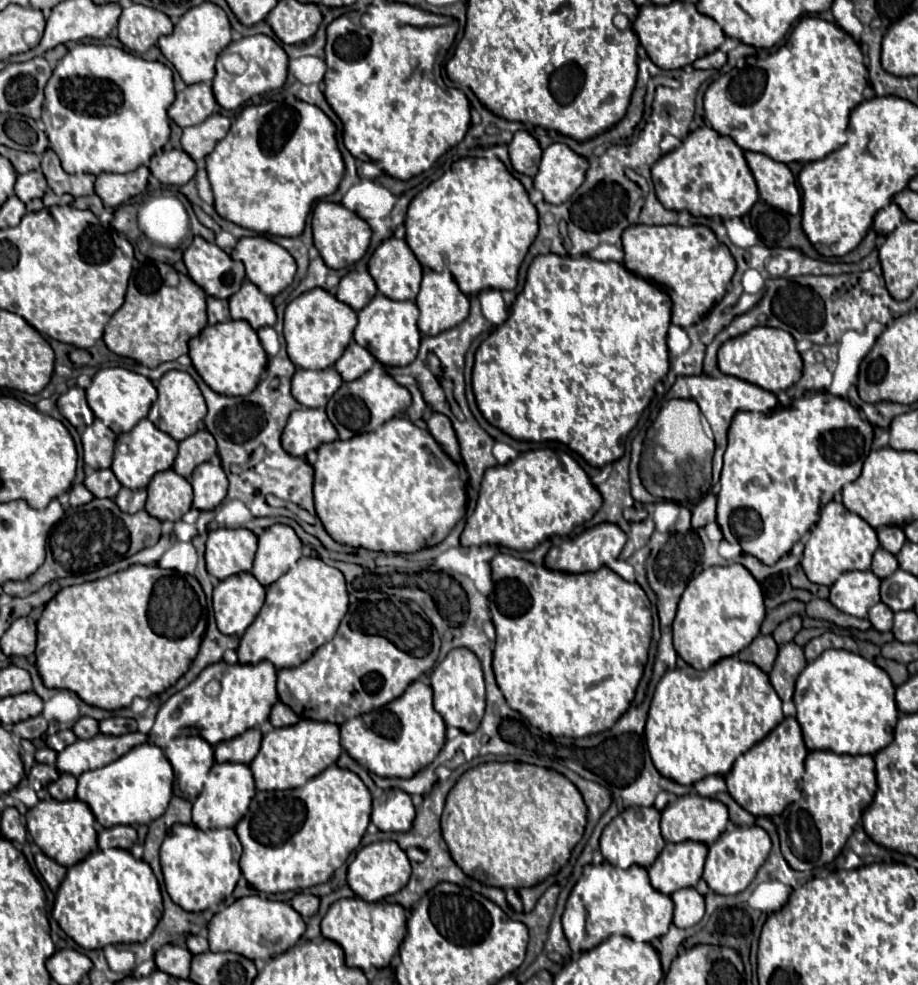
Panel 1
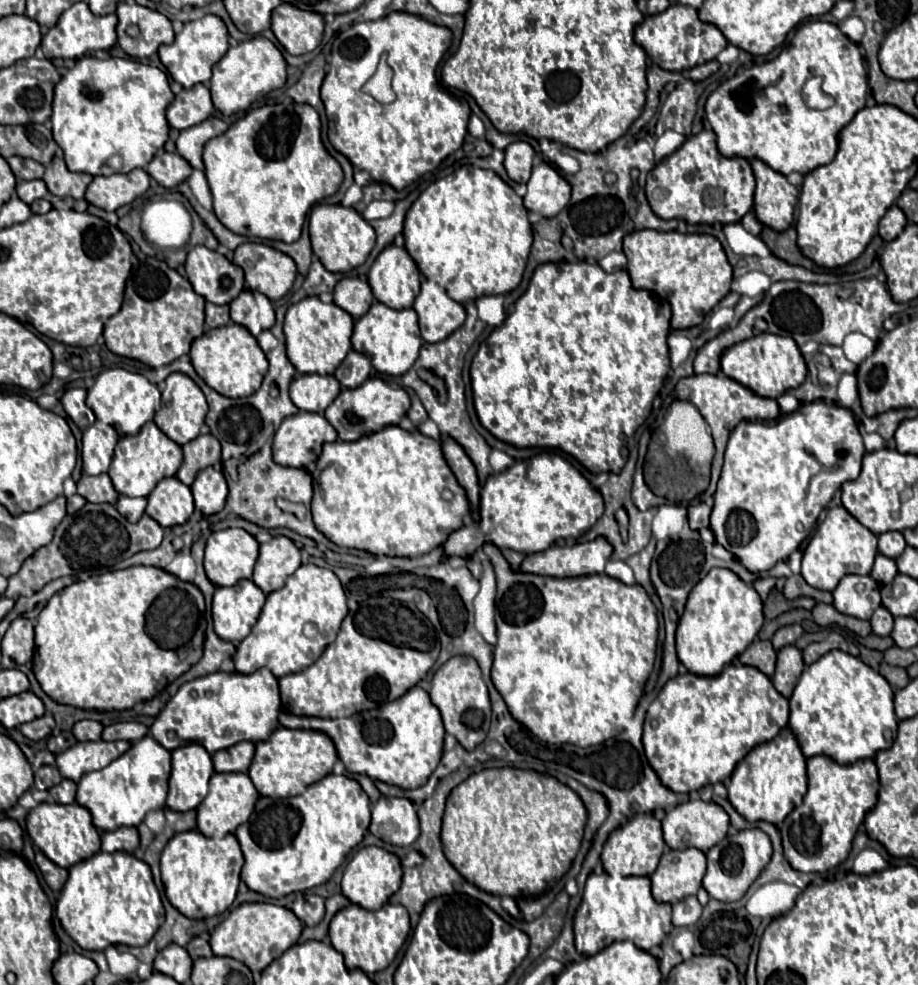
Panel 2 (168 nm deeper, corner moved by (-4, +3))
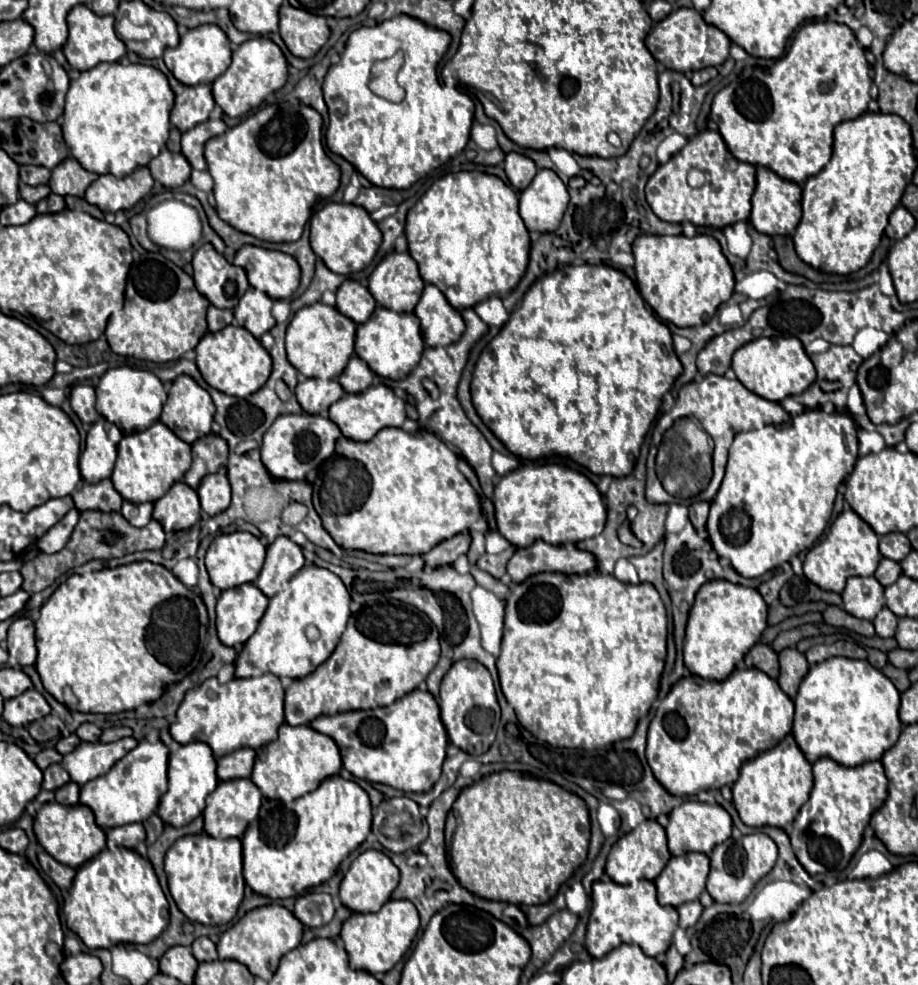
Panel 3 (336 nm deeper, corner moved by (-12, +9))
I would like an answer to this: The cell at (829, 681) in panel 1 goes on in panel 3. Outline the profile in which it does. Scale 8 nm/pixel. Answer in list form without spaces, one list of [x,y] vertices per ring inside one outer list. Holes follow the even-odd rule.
[[[845,656],[827,658],[809,668],[795,696],[793,736],[809,762],[823,756],[843,766],[881,760],[883,752],[899,740],[901,728],[899,690],[867,660]]]

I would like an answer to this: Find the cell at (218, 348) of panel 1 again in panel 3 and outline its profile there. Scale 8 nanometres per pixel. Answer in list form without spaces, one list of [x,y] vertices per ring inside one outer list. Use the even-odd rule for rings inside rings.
[[[229,324],[227,328],[219,330],[219,332],[207,332],[201,338],[201,342],[197,344],[195,352],[197,352],[197,358],[195,358],[197,368],[201,370],[207,384],[229,394],[229,396],[245,398],[245,396],[257,392],[267,382],[267,378],[271,374],[269,352],[243,326]]]

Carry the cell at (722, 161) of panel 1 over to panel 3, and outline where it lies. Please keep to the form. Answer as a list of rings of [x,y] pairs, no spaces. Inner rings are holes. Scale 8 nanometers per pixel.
[[[705,130],[689,138],[681,152],[655,170],[645,186],[645,194],[651,210],[665,222],[691,222],[695,226],[725,228],[749,218],[755,180],[755,166],[735,160],[727,150],[721,134],[715,130]],[[691,168],[705,172],[707,182],[701,188],[691,188],[687,184],[687,174]]]

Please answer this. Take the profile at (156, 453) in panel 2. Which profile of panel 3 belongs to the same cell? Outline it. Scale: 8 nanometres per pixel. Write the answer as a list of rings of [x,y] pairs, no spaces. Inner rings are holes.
[[[155,422],[143,432],[123,436],[117,448],[117,462],[111,474],[115,490],[129,502],[155,502],[173,482],[181,480],[191,466],[191,446],[177,438],[163,422]]]

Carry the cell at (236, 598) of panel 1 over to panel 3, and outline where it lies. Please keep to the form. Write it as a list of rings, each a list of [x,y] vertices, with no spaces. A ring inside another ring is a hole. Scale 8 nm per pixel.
[[[251,582],[223,590],[217,600],[217,634],[225,646],[245,642],[265,614],[269,598]]]

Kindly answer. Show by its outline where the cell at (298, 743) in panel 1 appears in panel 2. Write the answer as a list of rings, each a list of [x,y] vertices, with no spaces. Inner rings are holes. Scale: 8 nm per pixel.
[[[277,728],[267,742],[255,744],[255,756],[249,766],[249,778],[261,796],[287,798],[299,796],[309,784],[331,774],[337,762],[337,750],[327,734],[317,730],[289,730]]]

